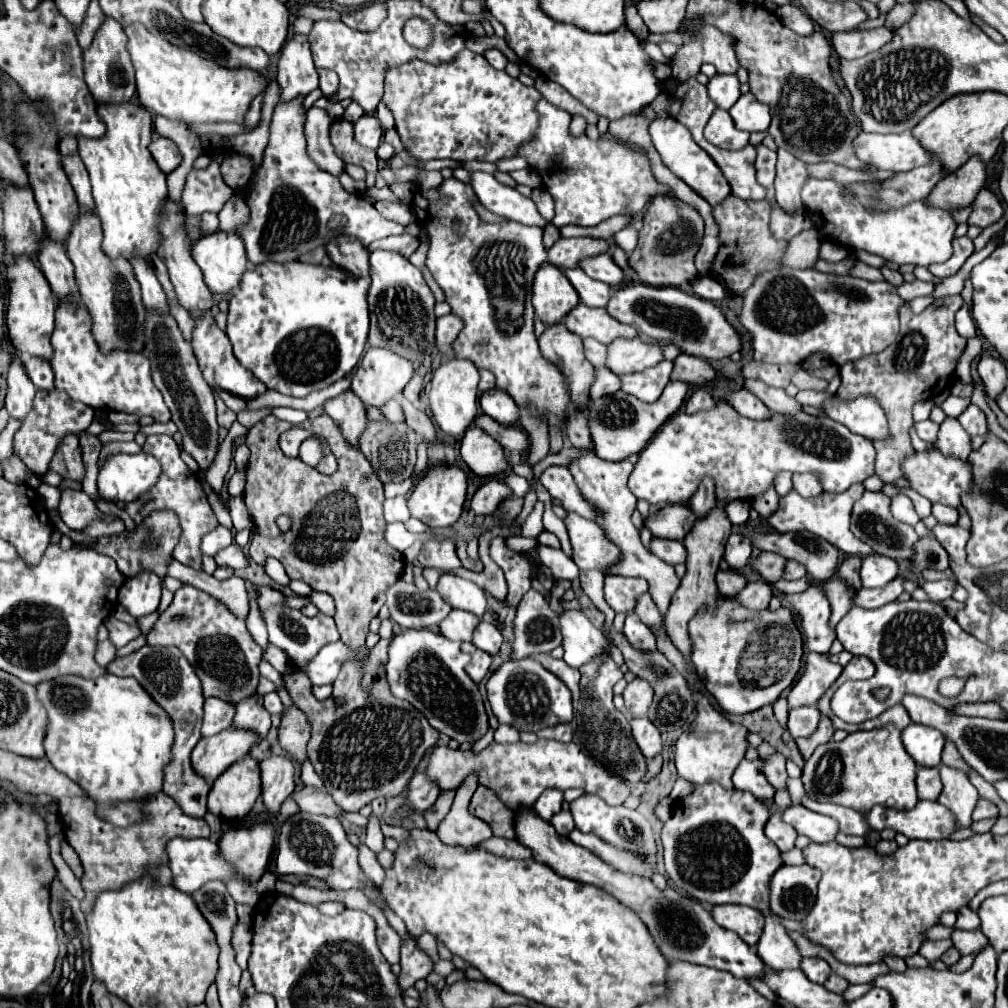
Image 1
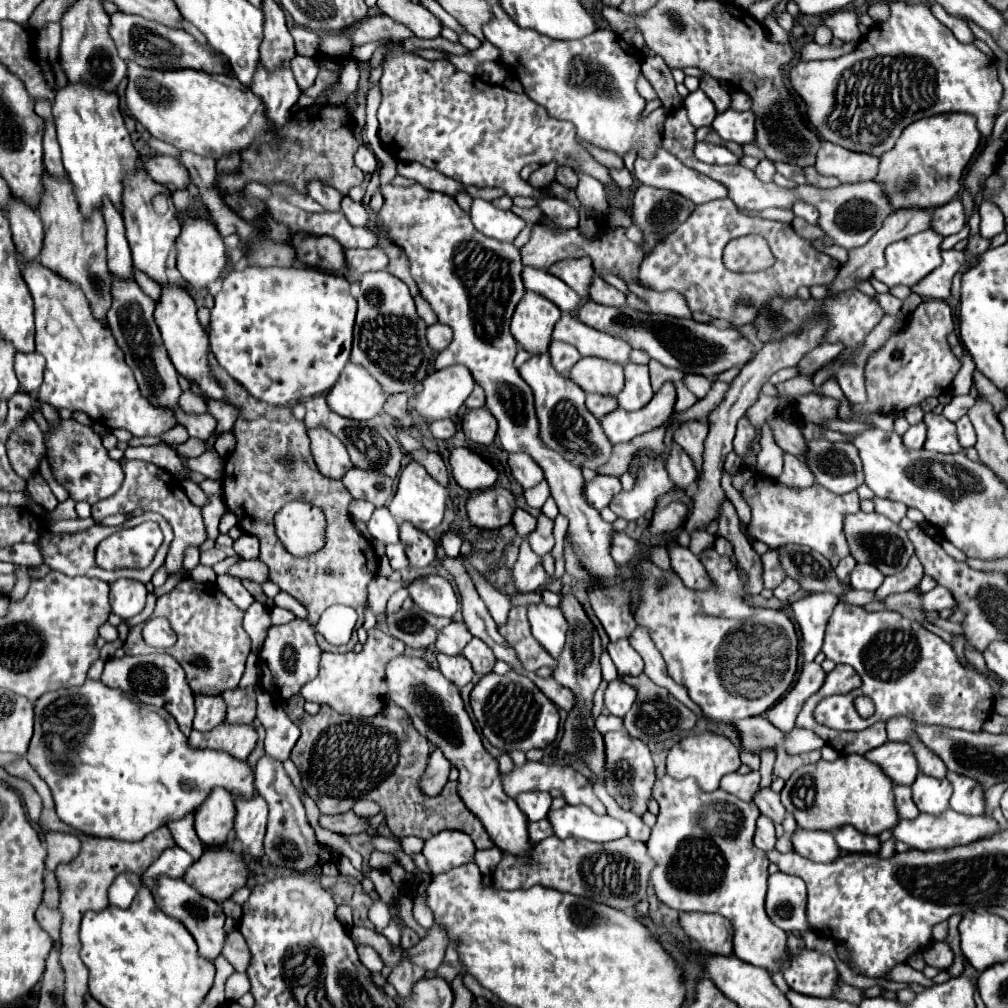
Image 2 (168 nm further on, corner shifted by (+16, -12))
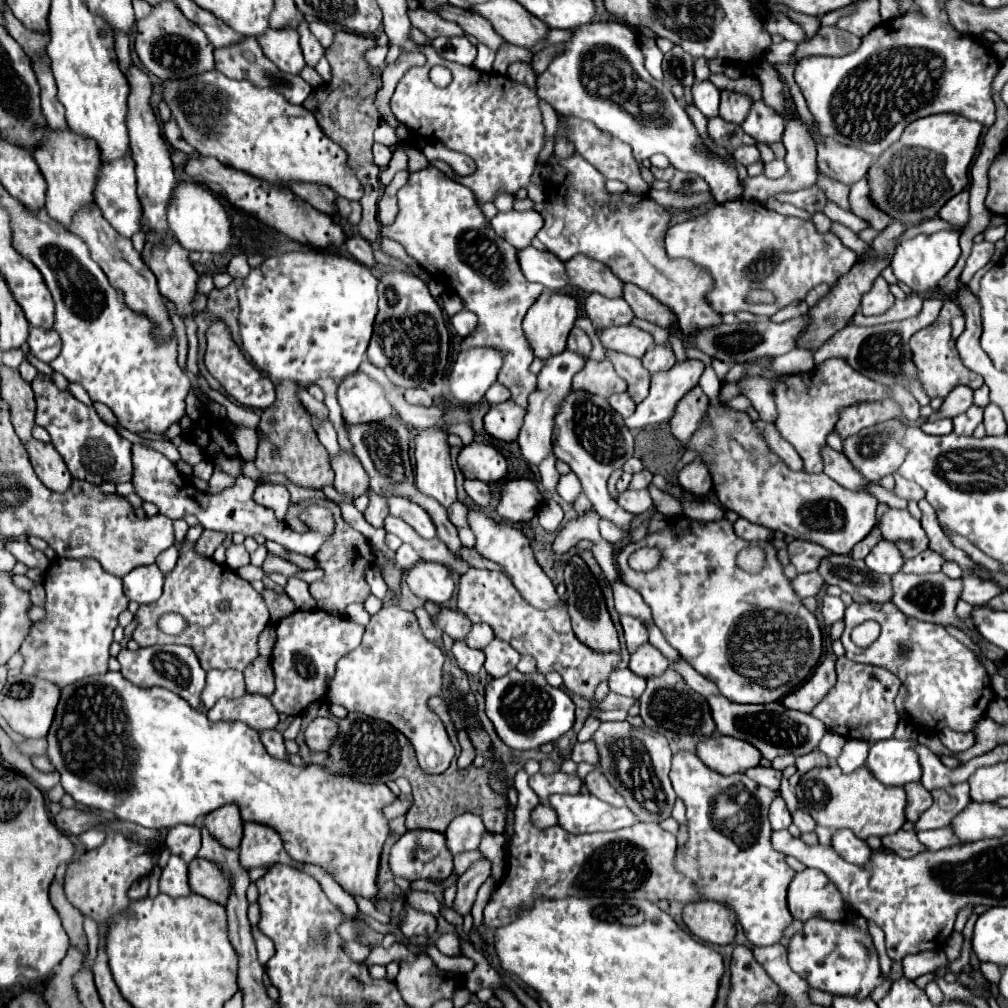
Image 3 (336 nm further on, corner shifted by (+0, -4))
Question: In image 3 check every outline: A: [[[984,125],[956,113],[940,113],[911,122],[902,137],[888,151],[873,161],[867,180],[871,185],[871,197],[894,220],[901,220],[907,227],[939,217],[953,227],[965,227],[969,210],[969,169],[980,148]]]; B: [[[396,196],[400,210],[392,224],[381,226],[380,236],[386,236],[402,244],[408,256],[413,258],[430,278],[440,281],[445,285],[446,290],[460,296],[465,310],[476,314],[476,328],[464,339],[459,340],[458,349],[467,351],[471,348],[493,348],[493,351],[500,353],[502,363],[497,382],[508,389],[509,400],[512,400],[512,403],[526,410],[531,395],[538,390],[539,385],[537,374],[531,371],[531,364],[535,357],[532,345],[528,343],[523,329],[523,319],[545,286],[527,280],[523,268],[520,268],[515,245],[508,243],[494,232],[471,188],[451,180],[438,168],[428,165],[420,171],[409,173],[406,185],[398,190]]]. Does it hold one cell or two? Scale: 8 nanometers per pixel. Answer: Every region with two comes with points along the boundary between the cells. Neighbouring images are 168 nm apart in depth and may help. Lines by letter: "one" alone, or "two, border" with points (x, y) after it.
A: two, border (967, 188), (956, 193), (939, 210), (938, 216)
B: one

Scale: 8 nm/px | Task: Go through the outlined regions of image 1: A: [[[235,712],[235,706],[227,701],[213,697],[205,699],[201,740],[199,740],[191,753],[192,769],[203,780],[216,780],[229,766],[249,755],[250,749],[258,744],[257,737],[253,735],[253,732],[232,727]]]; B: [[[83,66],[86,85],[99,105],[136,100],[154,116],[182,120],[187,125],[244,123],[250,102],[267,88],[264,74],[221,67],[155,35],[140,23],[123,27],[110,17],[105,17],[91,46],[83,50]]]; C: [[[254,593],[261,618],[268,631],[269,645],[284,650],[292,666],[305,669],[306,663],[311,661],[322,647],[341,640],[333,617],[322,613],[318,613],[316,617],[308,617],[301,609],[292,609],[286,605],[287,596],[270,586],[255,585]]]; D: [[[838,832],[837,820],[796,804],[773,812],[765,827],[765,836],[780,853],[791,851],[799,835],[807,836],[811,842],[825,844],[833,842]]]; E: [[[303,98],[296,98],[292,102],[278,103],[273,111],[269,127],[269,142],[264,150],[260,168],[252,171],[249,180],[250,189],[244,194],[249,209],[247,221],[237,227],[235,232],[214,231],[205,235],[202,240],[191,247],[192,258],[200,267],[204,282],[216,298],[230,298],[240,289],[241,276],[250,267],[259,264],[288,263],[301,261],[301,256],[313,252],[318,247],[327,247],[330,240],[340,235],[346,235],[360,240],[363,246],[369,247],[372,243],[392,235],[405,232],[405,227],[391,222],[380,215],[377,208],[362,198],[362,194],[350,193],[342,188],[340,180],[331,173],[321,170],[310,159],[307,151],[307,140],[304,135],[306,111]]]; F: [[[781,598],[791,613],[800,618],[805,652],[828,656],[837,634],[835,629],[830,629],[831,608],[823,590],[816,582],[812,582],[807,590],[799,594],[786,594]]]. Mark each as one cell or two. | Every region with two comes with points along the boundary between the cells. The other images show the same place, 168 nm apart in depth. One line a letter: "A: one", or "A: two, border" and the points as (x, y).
A: two, border (231, 725), (218, 733), (201, 738)
B: two, border (123, 27), (123, 32), (126, 36), (125, 48), (134, 70), (136, 99)
C: one
D: two, border (782, 811), (780, 814), (781, 818), (789, 823), (799, 834)
E: two, border (234, 233), (242, 241), (250, 266)
F: one

